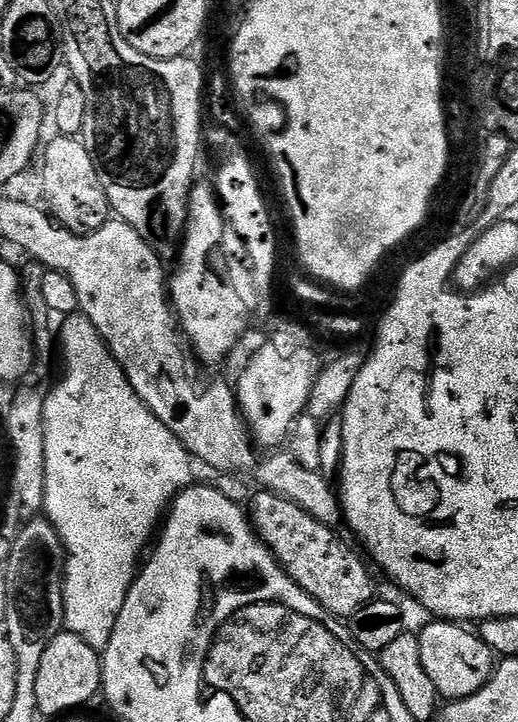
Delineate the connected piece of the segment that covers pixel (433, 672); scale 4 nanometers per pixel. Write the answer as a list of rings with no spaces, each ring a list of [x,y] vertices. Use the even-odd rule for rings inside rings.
[[[439,618],[431,621],[418,635],[422,646],[422,666],[426,666],[426,674],[430,674],[430,682],[434,682],[437,697],[445,701],[465,700],[490,679],[496,670],[498,657],[490,646],[471,627],[460,622],[449,622]]]

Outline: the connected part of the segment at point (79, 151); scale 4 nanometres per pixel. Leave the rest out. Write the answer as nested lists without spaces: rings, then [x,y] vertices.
[[[53,135],[53,140],[43,149],[44,152],[44,192],[48,195],[47,207],[50,215],[56,223],[63,228],[68,228],[71,232],[85,233],[98,230],[102,225],[107,224],[110,219],[110,209],[106,190],[98,178],[98,170],[86,150],[83,139],[75,136]]]

